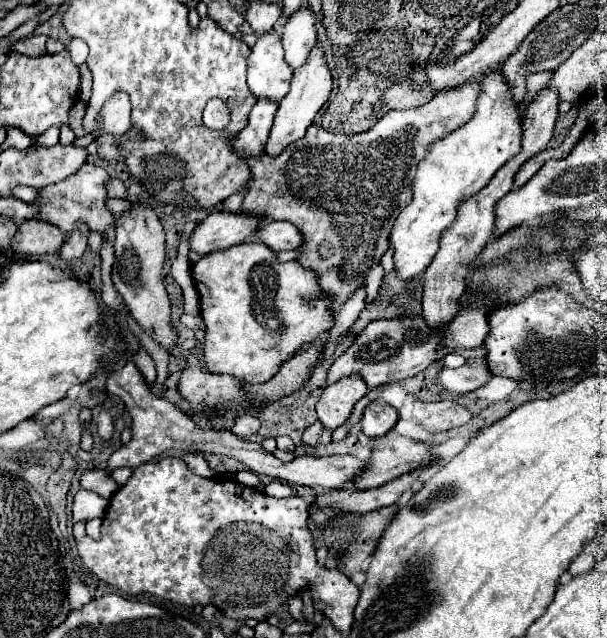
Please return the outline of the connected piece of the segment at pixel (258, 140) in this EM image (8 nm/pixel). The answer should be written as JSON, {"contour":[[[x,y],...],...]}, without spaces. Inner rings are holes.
{"contour":[[[258,99],[258,103],[250,111],[248,125],[234,137],[232,149],[242,157],[260,157],[264,155],[264,145],[268,139],[268,131],[274,121],[274,113],[278,109],[276,101]]]}

